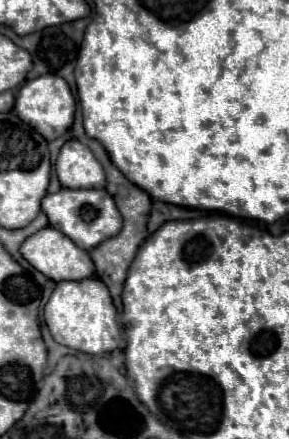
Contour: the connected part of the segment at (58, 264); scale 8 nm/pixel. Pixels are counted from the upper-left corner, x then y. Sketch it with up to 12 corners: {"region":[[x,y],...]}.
{"region":[[53,227],[21,245],[37,271],[53,281],[95,273],[89,251]]}

